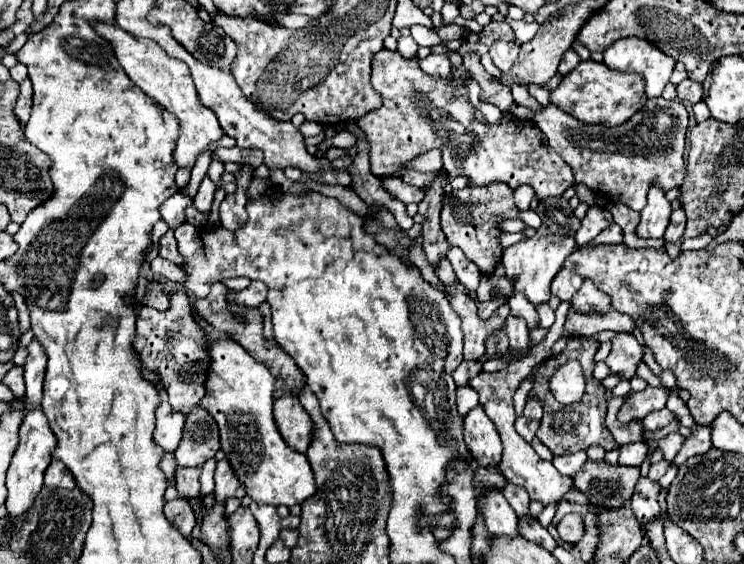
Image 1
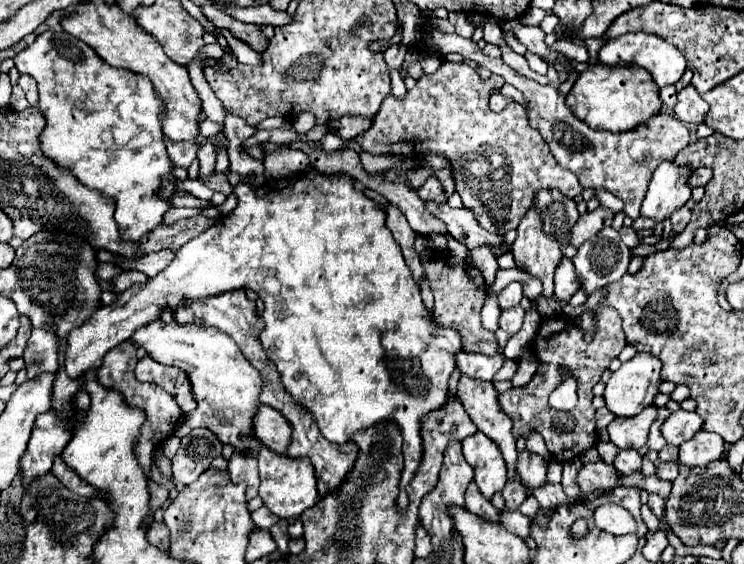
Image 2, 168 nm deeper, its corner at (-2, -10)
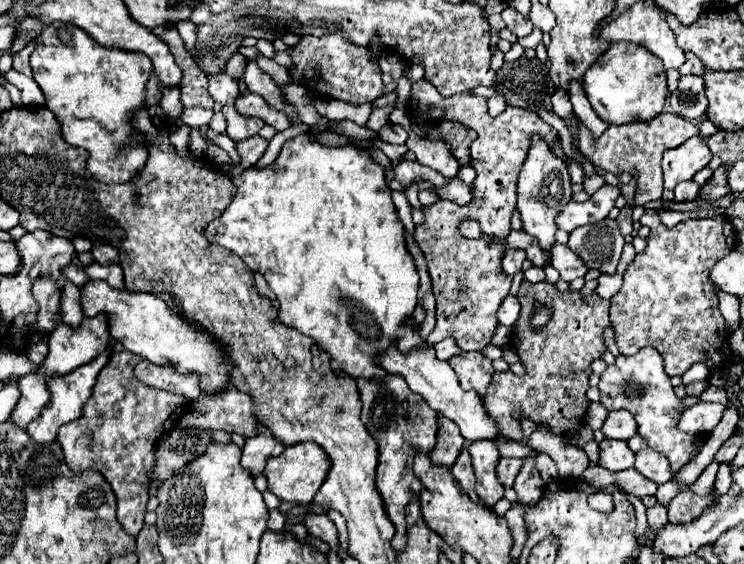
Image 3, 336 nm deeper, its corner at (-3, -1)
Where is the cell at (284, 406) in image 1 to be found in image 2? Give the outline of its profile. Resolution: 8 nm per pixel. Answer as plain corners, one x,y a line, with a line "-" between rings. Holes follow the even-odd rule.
261,406
255,414
255,436
259,436
261,444
267,444
273,452
285,454
291,442
291,426
271,406

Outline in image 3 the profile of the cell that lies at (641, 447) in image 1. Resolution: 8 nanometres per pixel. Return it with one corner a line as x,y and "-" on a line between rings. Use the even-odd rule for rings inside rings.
604,439
600,443
600,465
610,471
630,469
634,465
634,453
626,441

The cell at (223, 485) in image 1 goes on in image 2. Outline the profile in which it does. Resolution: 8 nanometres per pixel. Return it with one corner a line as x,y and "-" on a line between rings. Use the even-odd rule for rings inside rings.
235,452
229,460
229,474
233,482
245,482
247,484
247,498
255,498
259,490
259,474
255,456
243,456
243,452

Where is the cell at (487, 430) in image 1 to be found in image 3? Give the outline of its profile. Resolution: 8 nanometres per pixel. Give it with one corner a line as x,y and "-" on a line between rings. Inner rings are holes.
480,439
468,447
474,463
476,473
476,493
478,497
488,505
494,507
494,503
504,497
504,487
498,481
496,467
500,461
500,453
492,441

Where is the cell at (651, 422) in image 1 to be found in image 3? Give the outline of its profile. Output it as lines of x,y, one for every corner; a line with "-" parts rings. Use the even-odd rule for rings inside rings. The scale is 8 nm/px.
696,403
692,407
686,407
678,419
678,429
690,435
700,435
700,433
710,433
724,411
726,405
720,403

